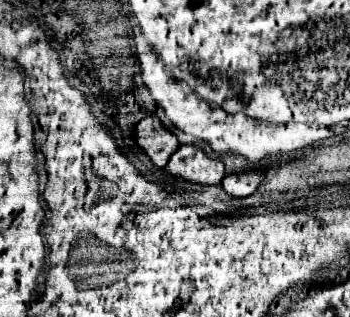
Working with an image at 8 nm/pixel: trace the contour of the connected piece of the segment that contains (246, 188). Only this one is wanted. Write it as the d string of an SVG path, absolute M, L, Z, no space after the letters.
M262 169L260 171L248 171L248 173L232 173L224 177L224 191L230 197L248 197L254 193L254 189L262 181Z

